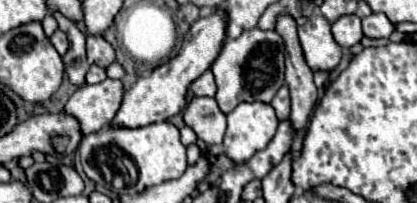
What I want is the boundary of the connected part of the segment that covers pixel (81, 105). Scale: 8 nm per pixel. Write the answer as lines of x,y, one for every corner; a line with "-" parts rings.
106,79
96,85
78,87
76,93
66,101
62,111
78,121
82,135
98,133
112,123
122,103
122,95
124,95
122,81

